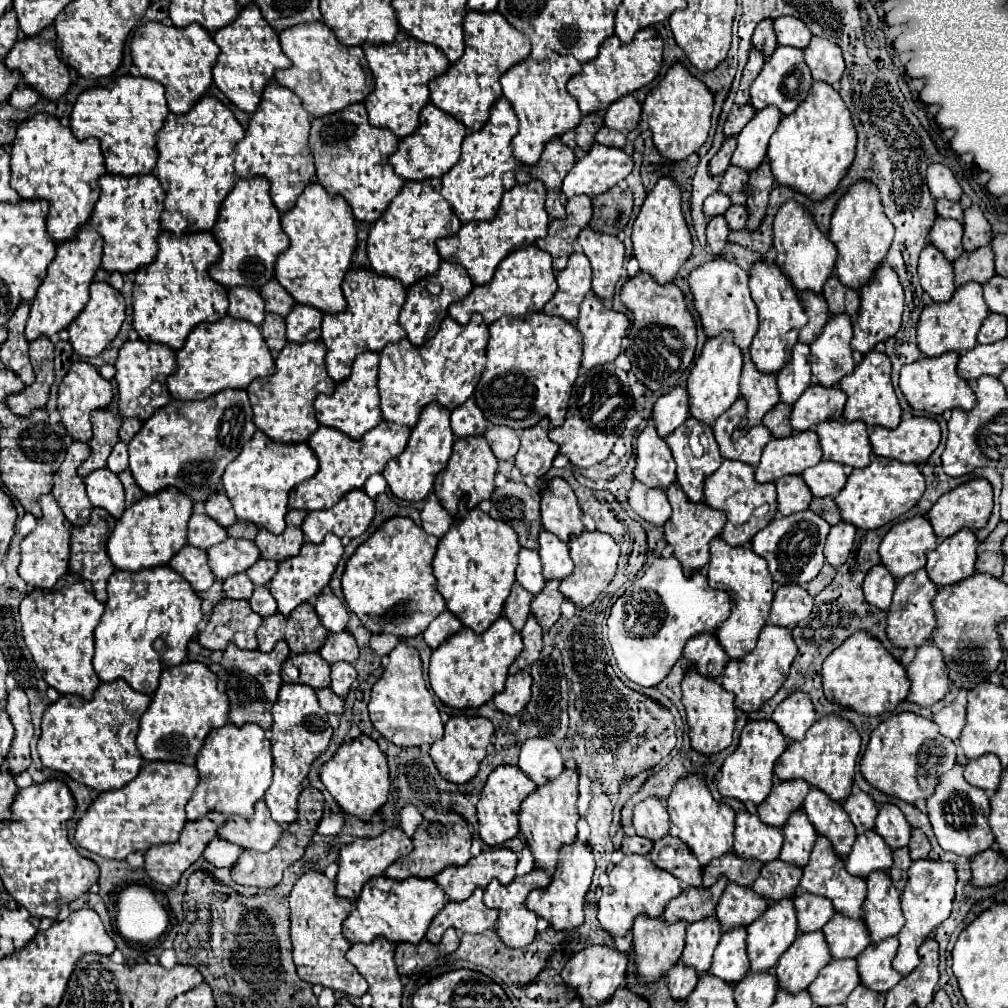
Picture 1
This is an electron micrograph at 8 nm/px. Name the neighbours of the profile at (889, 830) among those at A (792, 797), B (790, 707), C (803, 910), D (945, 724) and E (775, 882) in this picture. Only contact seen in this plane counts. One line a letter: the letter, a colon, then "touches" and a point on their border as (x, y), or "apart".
A: apart
B: apart
C: apart
D: apart
E: apart

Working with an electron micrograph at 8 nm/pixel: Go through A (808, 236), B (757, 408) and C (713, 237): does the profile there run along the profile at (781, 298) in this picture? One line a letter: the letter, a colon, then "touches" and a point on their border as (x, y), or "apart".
A: touches (788, 276)
B: touches (757, 367)
C: apart

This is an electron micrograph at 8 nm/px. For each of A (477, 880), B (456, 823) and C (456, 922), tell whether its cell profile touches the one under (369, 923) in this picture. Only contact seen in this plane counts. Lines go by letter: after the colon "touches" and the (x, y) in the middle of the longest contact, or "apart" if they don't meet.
A: touches (441, 887)
B: touches (408, 877)
C: touches (434, 917)

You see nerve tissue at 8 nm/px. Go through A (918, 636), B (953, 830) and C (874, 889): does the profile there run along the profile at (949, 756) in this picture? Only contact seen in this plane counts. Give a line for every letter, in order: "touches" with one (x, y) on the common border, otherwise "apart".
A: apart
B: touches (936, 780)
C: apart

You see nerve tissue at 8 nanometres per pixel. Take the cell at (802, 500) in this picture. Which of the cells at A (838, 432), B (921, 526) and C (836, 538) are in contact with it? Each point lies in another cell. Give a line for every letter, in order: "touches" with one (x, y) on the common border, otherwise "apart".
A: apart
B: apart
C: apart

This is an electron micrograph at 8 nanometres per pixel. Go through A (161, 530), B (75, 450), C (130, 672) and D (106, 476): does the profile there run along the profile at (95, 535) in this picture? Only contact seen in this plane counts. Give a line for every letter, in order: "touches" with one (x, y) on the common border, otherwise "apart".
A: touches (106, 545)
B: touches (87, 520)
C: touches (106, 585)
D: touches (106, 510)

